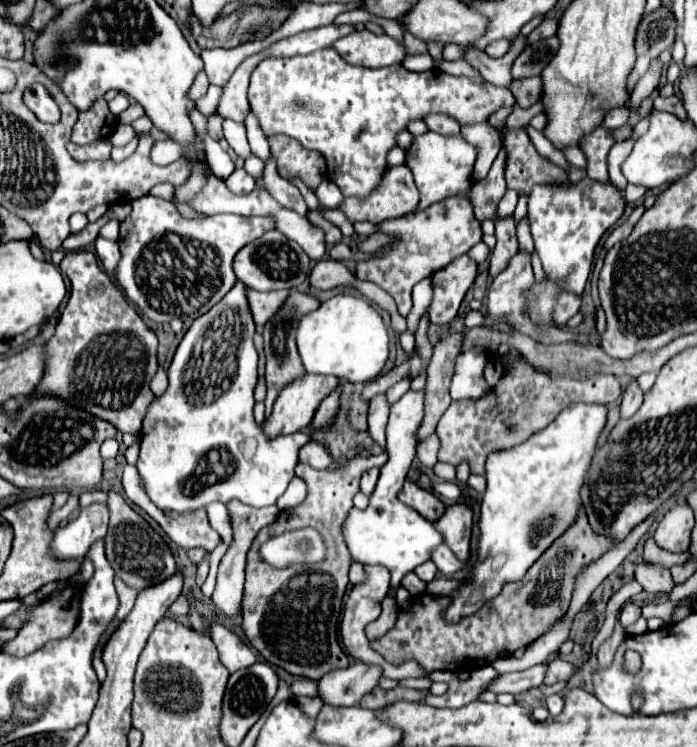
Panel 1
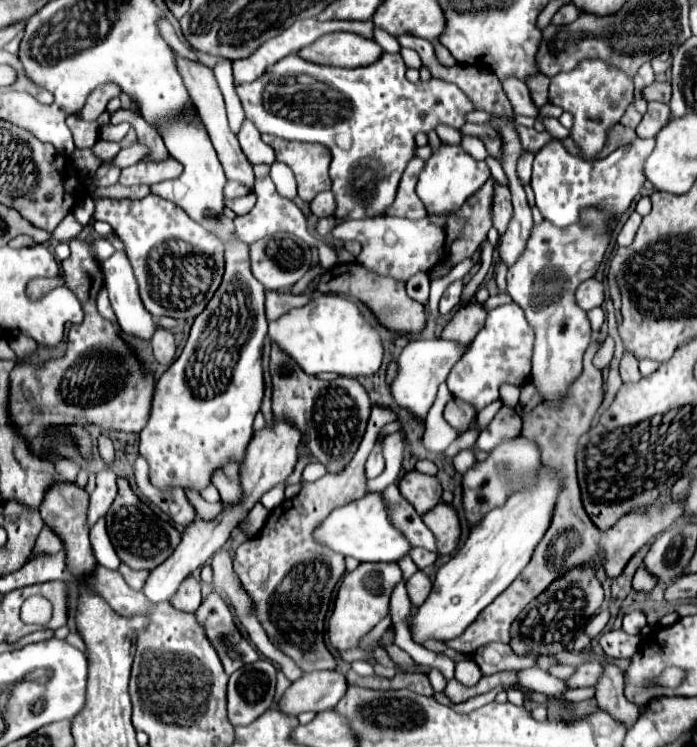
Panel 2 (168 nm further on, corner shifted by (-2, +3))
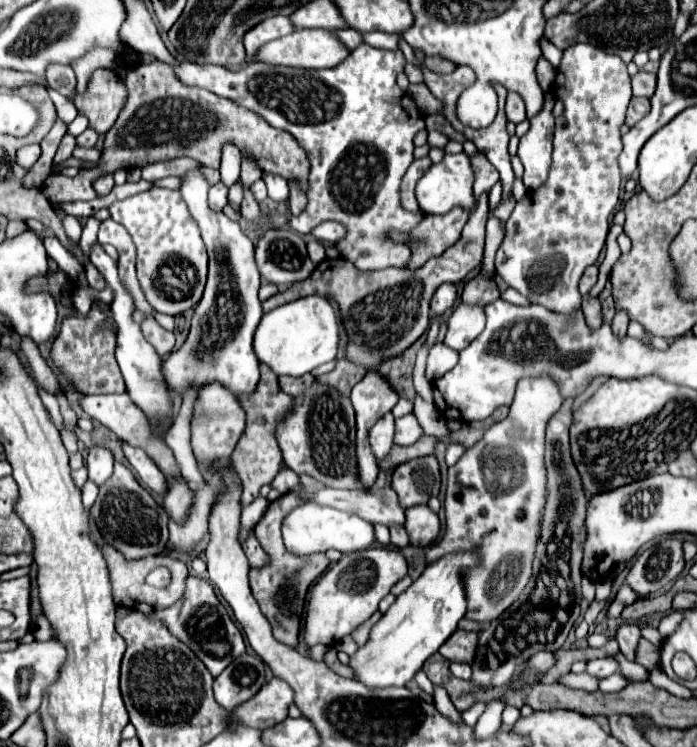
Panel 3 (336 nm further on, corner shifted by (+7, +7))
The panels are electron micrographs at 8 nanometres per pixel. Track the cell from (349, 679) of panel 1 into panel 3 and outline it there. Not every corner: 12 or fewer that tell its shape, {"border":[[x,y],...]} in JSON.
{"border":[[280,678],[232,712],[266,730],[288,716],[294,690]]}

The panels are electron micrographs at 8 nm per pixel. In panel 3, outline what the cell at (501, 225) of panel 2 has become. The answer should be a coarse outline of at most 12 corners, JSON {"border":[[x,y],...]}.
{"border":[[484,154],[470,158],[474,170],[474,198],[500,180]]}

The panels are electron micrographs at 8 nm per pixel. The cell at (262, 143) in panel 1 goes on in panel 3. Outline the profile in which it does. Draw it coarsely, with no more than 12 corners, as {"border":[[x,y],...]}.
{"border":[[278,174],[262,176],[268,196],[276,202],[288,198],[288,182]]}

